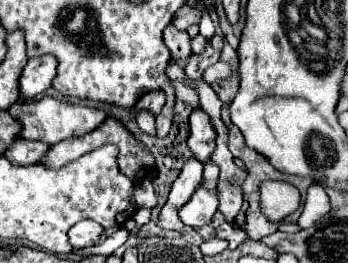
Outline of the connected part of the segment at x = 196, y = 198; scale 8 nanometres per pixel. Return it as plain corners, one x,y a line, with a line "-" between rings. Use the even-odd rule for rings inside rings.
203,187
179,209
179,219
189,227
203,227
211,223
213,213
217,211
217,191
205,191

